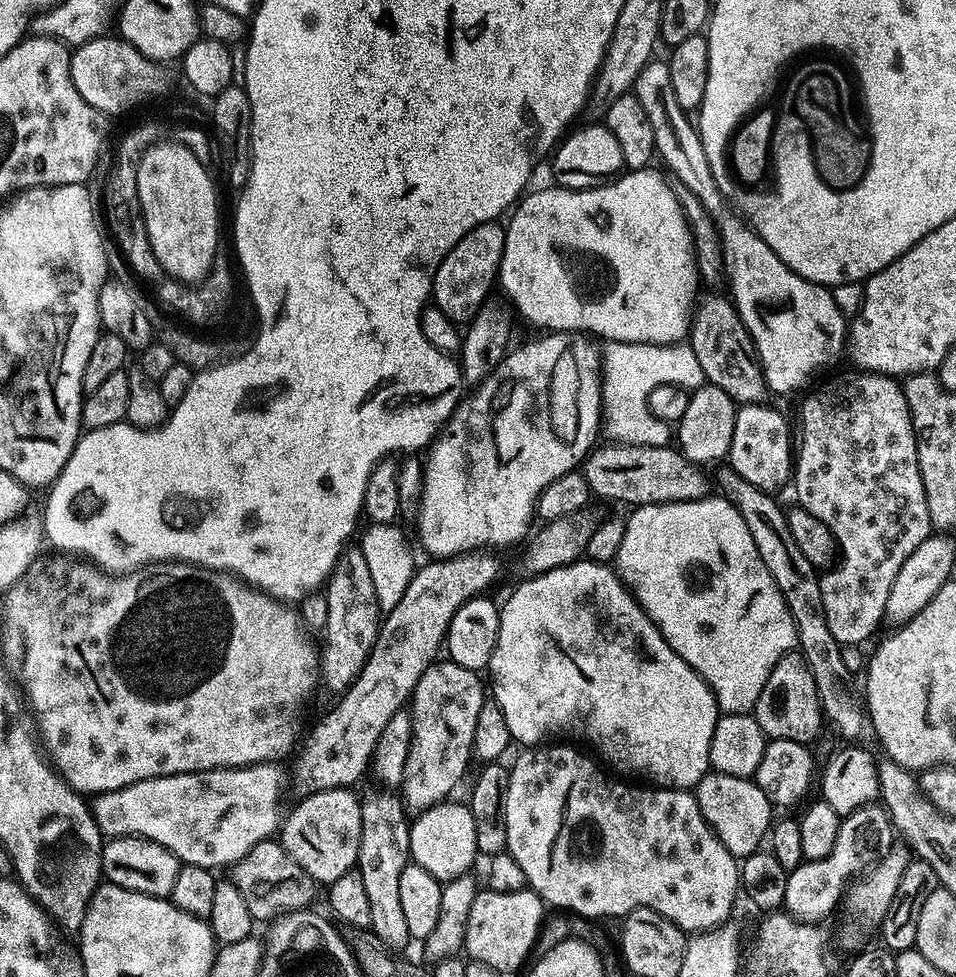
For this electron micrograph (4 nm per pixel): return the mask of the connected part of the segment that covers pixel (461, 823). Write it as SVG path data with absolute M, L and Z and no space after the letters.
M441 802L425 808L419 813L417 820L411 821L408 833L410 846L408 851L411 859L427 875L435 880L447 882L453 880L461 873L469 871L478 857L476 847L476 820L472 817L471 807L467 803L452 804Z

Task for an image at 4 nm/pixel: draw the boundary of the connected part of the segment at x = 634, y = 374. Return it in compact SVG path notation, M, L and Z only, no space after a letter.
M608 342L602 348L602 428L606 433L609 432L609 437L620 438L623 432L664 432L670 428L669 421L662 420L648 408L648 396L655 387L659 384L674 384L679 385L685 390L695 390L705 383L704 371L702 366L698 366L698 358L694 354L691 343L688 342L675 342L673 344L617 344L615 342Z

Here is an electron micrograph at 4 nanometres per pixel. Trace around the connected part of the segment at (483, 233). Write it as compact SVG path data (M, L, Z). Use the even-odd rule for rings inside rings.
M485 222L471 228L450 249L446 258L432 275L431 299L453 322L467 321L483 305L500 270L500 259L504 253L503 227L499 223Z

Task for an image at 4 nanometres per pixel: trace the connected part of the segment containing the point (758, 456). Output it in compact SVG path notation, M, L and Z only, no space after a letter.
M757 402L737 407L735 432L732 435L730 466L753 486L765 494L776 492L794 476L794 440L788 437L788 424L780 412L767 408L767 403Z

